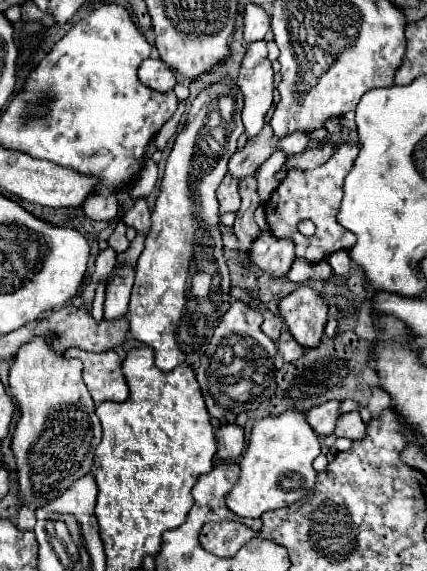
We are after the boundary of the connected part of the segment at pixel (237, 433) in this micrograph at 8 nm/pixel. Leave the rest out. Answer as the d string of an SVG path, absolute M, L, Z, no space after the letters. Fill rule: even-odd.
M222 423L222 427L216 431L216 443L218 443L218 457L224 461L236 461L244 451L244 429L236 423Z

